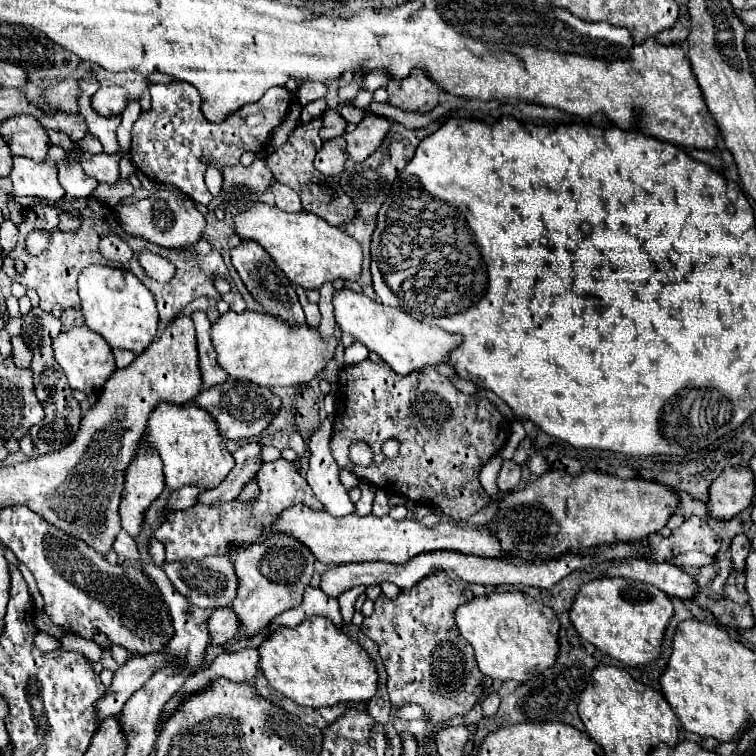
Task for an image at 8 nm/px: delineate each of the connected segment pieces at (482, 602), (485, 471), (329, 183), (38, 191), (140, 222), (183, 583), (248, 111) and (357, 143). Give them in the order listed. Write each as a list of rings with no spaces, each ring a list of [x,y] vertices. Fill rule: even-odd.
[[[496,591],[484,597],[474,597],[470,603],[458,607],[456,623],[462,637],[466,637],[476,651],[480,671],[492,679],[526,683],[536,675],[536,669],[542,673],[552,667],[560,655],[560,621],[556,613],[520,591]]]
[[[492,457],[488,463],[492,463],[492,465],[486,465],[486,467],[482,467],[482,471],[480,471],[480,485],[484,485],[484,491],[486,491],[492,499],[496,499],[496,497],[498,497],[496,477],[498,477],[502,459],[500,459],[500,457]]]
[[[298,127],[290,135],[288,143],[284,143],[280,149],[276,149],[274,153],[270,153],[266,157],[266,165],[268,165],[268,169],[272,171],[272,175],[278,183],[288,185],[294,191],[300,191],[298,195],[300,195],[302,207],[306,211],[316,213],[318,217],[322,217],[330,225],[346,227],[356,217],[356,207],[354,207],[352,199],[342,191],[336,177],[326,177],[314,167],[314,155],[320,151],[322,145],[324,143],[318,137],[318,127]]]
[[[14,157],[14,169],[10,173],[14,183],[14,197],[40,197],[58,201],[64,197],[64,189],[58,181],[56,165],[54,163],[34,163],[26,157]]]
[[[156,185],[156,191],[148,199],[136,201],[126,207],[116,205],[114,211],[124,233],[132,237],[142,237],[166,249],[182,249],[186,245],[194,245],[204,231],[204,215],[194,207],[194,201],[188,197],[180,197],[174,191],[168,191],[164,185]]]
[[[204,557],[192,561],[164,561],[164,571],[172,581],[174,589],[190,599],[196,607],[202,609],[218,609],[232,603],[236,597],[236,573],[232,569],[230,557]]]
[[[172,81],[166,85],[152,85],[152,107],[134,123],[132,129],[132,163],[154,183],[170,183],[182,189],[194,201],[208,205],[212,195],[204,183],[206,165],[200,157],[212,157],[212,165],[238,165],[244,151],[260,153],[268,145],[270,133],[284,121],[292,103],[292,95],[284,87],[272,87],[258,103],[244,105],[226,121],[214,125],[200,113],[200,97],[192,85],[184,81]]]
[[[376,113],[364,115],[364,119],[358,123],[358,127],[352,133],[346,133],[348,141],[348,155],[352,161],[360,163],[366,157],[370,157],[384,141],[386,133],[390,131],[390,121],[386,117],[380,117]]]

